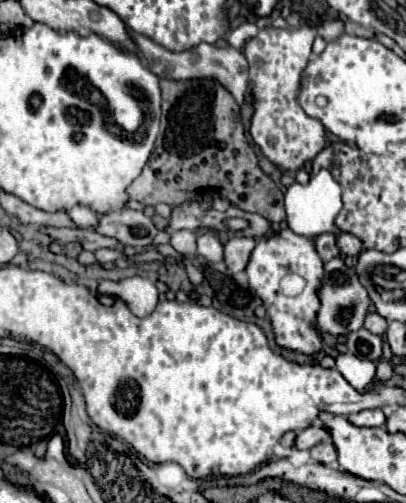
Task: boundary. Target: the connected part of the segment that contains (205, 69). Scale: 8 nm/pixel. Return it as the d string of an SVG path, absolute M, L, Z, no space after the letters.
M129 31L129 33L133 37L133 41L137 43L139 55L145 57L147 67L151 67L151 71L155 71L155 75L159 75L159 79L215 79L217 83L223 83L223 87L227 87L227 91L235 97L237 103L243 103L247 85L249 85L247 59L245 59L243 51L233 49L233 47L217 47L217 45L209 45L209 43L199 43L193 49L175 53L175 51L169 51L163 45L151 41L145 35L133 33L133 31Z

